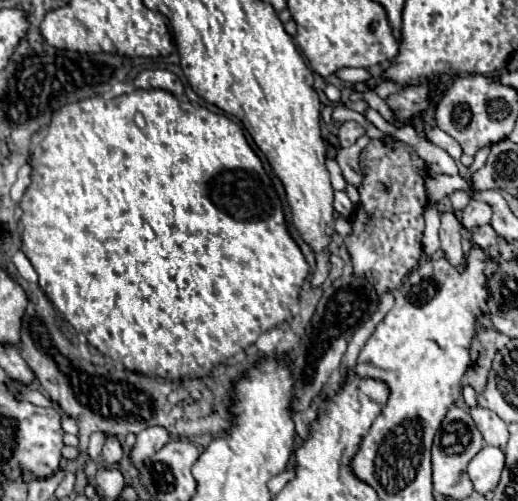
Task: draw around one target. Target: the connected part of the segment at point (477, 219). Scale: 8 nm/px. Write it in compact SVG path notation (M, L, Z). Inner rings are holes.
M471 201L465 209L463 209L463 215L461 215L461 225L465 229L475 229L479 225L485 225L491 221L491 207L487 203L481 203L481 201Z

